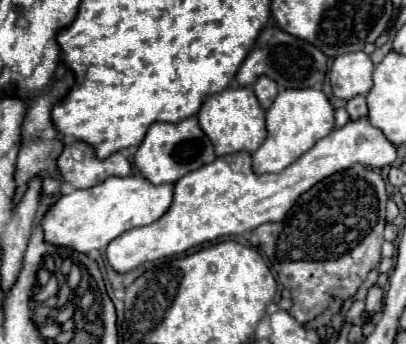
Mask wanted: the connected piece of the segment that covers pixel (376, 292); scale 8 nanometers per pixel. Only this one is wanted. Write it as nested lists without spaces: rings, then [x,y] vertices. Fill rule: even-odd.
[[[378,285],[370,287],[368,297],[366,297],[366,313],[368,313],[368,317],[372,317],[372,315],[376,315],[376,313],[382,311],[382,299],[384,299],[382,289]]]

